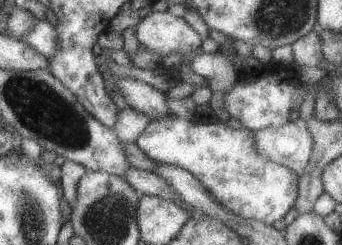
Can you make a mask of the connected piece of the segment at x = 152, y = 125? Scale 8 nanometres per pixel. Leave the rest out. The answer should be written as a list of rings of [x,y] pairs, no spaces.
[[[172,114],[149,122],[135,142],[153,161],[177,165],[192,173],[208,193],[234,215],[272,225],[295,206],[299,177],[292,169],[258,153],[252,133],[244,127],[228,127],[221,120],[203,123],[197,117],[183,119]]]

